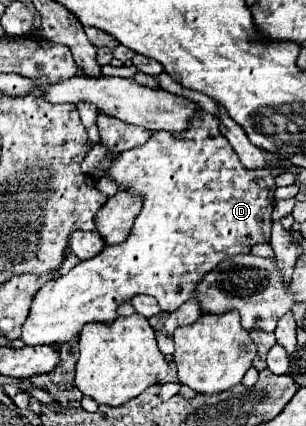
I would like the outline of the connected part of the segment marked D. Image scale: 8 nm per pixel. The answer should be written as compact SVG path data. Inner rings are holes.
M202 109L194 113L188 121L188 129L180 133L154 131L152 137L134 149L126 149L114 157L108 169L108 177L122 191L142 193L142 209L134 221L128 239L122 245L104 247L96 257L80 261L68 275L50 279L36 295L26 321L22 323L20 339L26 345L44 343L66 343L78 337L80 329L90 321L110 323L118 317L116 307L130 297L144 293L158 299L160 309L170 313L190 299L194 285L204 273L214 269L218 261L232 257L236 253L248 253L252 245L270 239L270 213L274 205L274 177L282 171L248 171L242 167L236 151L228 139L220 133L220 121ZM206 149L204 161L198 159Z

